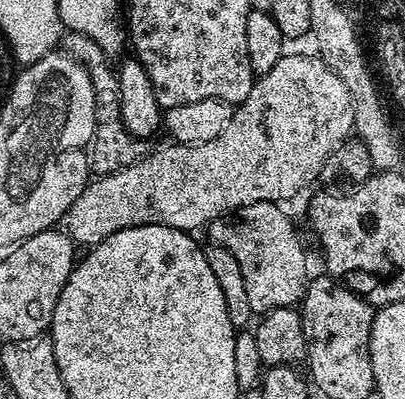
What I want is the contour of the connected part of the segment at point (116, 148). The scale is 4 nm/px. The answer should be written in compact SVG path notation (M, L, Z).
M76 31L64 34L61 40L61 50L65 55L76 56L79 62L86 67L89 77L93 81L97 145L92 146L89 151L90 170L95 173L110 173L133 165L148 154L149 143L146 139L133 137L133 133L129 133L129 129L125 129L125 121L121 117L121 105L119 104L119 76L113 67L107 64L110 63L108 56L103 54L103 50L97 44L89 41L89 37Z

